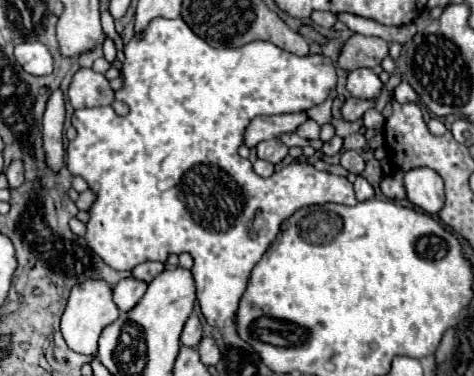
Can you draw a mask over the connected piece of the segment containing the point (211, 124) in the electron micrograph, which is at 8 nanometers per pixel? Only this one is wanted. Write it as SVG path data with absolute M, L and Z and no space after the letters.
M155 19L151 21L151 25L145 29L145 35L141 41L129 41L125 45L125 63L123 63L123 79L125 85L121 91L115 93L117 101L123 101L129 107L127 115L117 115L113 107L93 107L93 109L79 109L73 113L73 127L77 129L77 137L69 143L67 147L67 167L73 175L81 175L91 189L95 189L97 199L93 203L93 207L89 209L89 223L87 223L87 243L91 245L91 249L95 249L95 253L113 269L117 271L125 271L125 269L133 269L145 261L161 261L165 263L169 255L181 255L181 253L189 253L195 259L193 265L193 279L197 285L197 301L201 305L201 313L205 317L205 321L211 327L223 327L225 321L235 319L237 309L239 309L239 301L241 295L249 283L251 271L257 265L257 261L263 257L263 253L267 251L267 247L271 245L271 241L275 241L277 233L281 231L281 223L291 217L295 211L303 209L303 207L311 207L311 205L323 205L323 203L343 203L343 205L357 205L355 193L353 193L353 185L345 179L345 177L337 177L331 175L327 171L317 171L313 165L309 163L293 163L283 167L281 171L273 173L271 177L263 179L259 177L249 159L239 157L237 149L243 143L243 131L249 125L249 121L257 115L277 115L277 113L297 113L297 111L307 111L313 105L323 103L329 93L331 87L335 87L337 83L337 75L335 75L335 67L331 65L331 61L323 55L307 55L307 57L299 57L293 55L289 51L279 49L277 45L269 43L269 41L253 41L247 43L239 49L217 49L211 47L209 43L205 43L201 37L197 37L189 25L183 19Z

